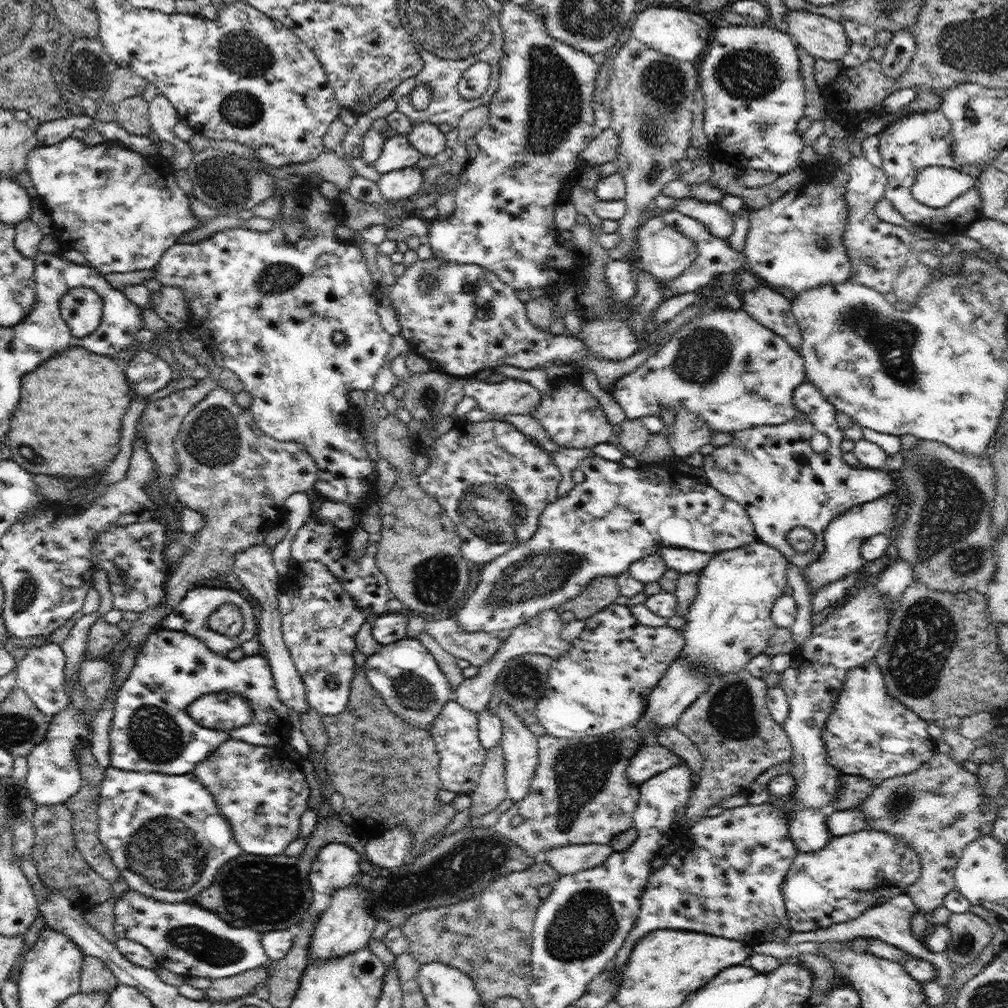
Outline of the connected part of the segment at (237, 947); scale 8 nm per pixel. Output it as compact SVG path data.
M130 889L118 897L113 912L117 938L143 944L156 957L158 967L185 978L231 977L262 967L269 958L261 943L262 934L253 929L234 928L195 901L167 903Z

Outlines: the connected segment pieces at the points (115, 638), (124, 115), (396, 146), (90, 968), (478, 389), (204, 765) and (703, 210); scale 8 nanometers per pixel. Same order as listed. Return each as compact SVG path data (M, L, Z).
M100 617L90 627L86 653L92 660L106 658L114 648L114 644L120 642L122 635L122 631L116 624L110 624Z
M132 96L115 106L117 124L124 133L150 136L149 103L140 96Z
M399 134L385 140L374 169L380 174L386 174L386 172L414 166L422 157L422 153L414 148L407 135Z
M89 958L84 960L81 968L80 990L84 994L92 992L112 992L118 983L110 967L102 959Z
M469 378L464 394L474 398L477 408L498 414L532 414L542 393L522 378L507 378L494 384Z
M227 738L206 760L195 765L196 779L210 792L219 812L228 820L234 839L243 852L262 856L282 855L288 845L297 840L302 814L308 809L310 788L300 762L279 747L254 746L243 740Z
M684 197L679 198L678 203L670 207L670 211L672 210L698 220L714 236L726 239L730 238L734 231L733 216L720 202L702 202L695 197Z

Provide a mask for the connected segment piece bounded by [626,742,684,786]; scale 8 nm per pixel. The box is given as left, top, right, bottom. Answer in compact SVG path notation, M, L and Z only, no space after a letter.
M656 743L643 744L630 760L626 774L628 779L640 786L659 772L684 762L680 755Z

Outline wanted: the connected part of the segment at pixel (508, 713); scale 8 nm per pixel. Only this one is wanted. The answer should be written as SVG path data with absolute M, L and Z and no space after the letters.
M499 704L498 718L503 726L501 746L506 764L507 797L521 802L530 793L531 781L538 766L537 736L514 714L507 704Z

